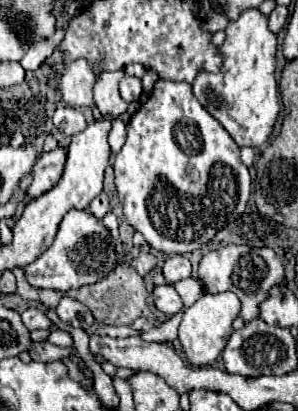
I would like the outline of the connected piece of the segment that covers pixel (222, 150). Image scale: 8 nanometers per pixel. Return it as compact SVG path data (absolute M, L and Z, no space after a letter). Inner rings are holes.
M155 82L153 94L127 124L127 142L117 154L113 168L117 196L127 224L141 232L151 248L165 254L189 254L209 244L221 228L245 212L251 196L251 174L239 160L239 146L199 104L187 82Z

